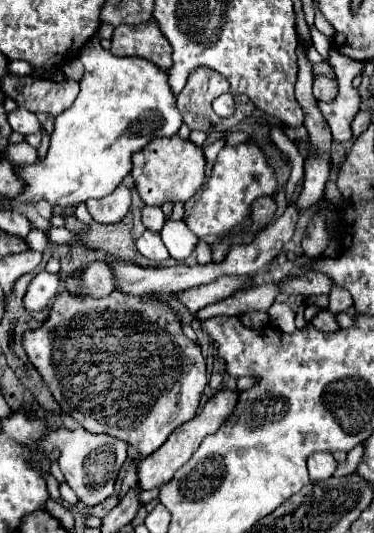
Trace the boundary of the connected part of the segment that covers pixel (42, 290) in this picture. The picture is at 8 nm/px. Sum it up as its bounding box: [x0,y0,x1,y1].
[23,271,59,311]

